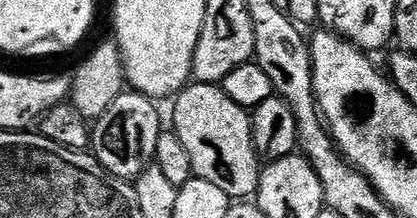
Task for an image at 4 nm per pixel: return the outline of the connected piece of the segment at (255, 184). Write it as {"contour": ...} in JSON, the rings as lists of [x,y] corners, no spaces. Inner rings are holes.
{"contour":[[[189,84],[175,95],[174,102],[171,129],[190,155],[193,175],[222,188],[229,200],[251,199],[260,186],[262,169],[252,139],[251,113],[234,104],[216,84]]]}

